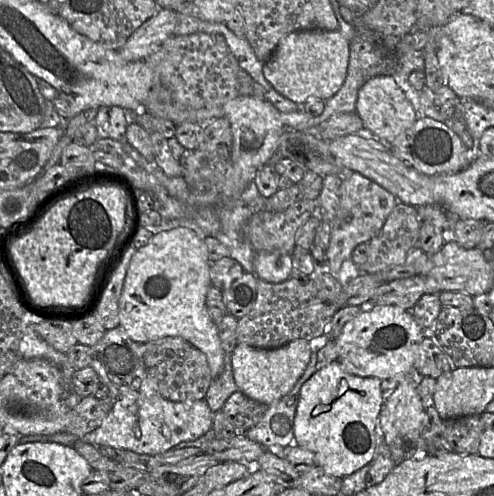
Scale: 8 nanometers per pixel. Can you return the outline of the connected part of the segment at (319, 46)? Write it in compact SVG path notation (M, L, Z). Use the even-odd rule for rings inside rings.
M300 30L286 35L264 62L263 75L282 96L303 105L310 100L328 100L342 87L348 70L350 45L337 30Z

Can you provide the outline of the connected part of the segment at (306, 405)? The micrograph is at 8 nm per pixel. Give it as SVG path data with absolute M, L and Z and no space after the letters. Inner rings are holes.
M333 361L316 370L300 389L294 418L294 442L311 451L316 465L328 475L344 478L373 461L376 454L375 428L383 404L383 391L378 378L350 374L338 361Z

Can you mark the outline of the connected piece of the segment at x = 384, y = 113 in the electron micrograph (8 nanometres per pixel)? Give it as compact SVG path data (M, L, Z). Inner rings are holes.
M390 75L374 76L362 85L358 91L356 112L366 133L387 144L408 130L420 115Z

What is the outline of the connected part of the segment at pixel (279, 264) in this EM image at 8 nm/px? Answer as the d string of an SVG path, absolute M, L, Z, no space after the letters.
M256 252L253 260L254 274L269 283L282 283L289 279L292 269L291 254L281 252Z

